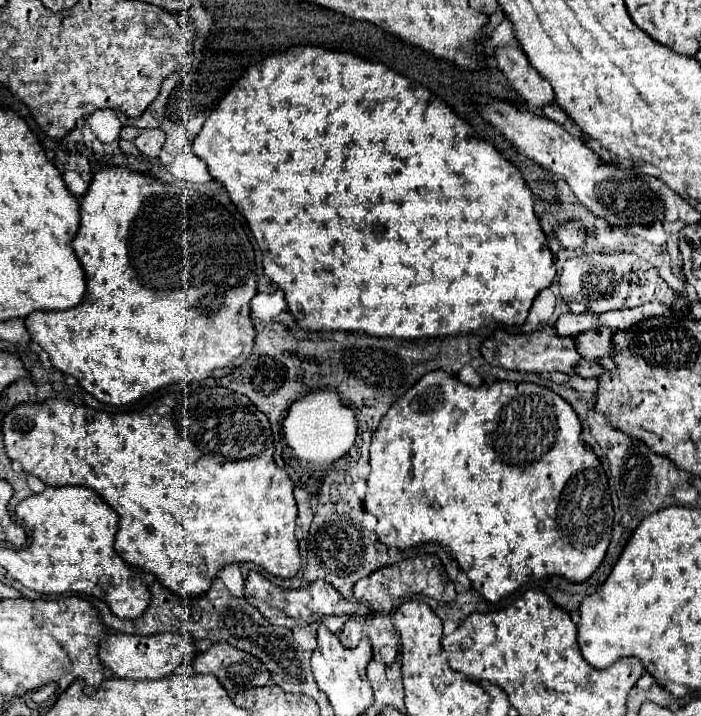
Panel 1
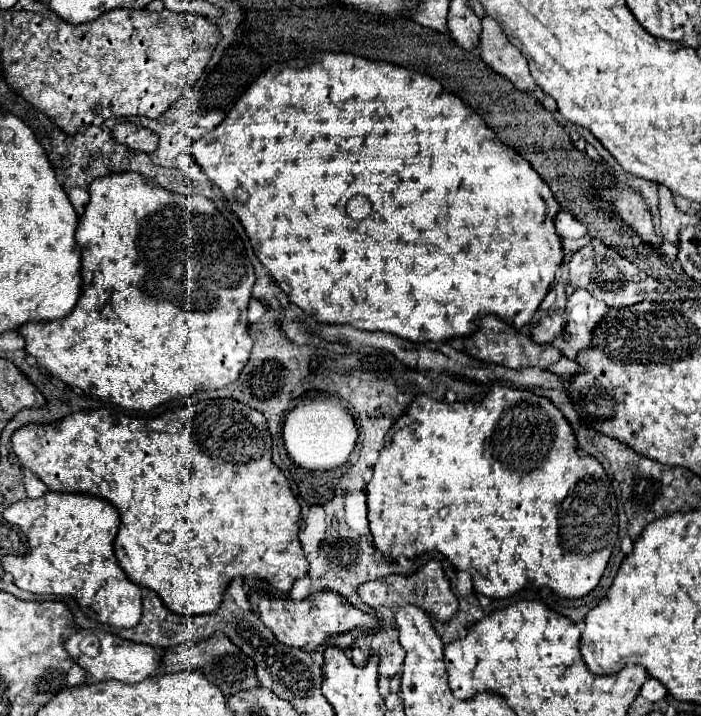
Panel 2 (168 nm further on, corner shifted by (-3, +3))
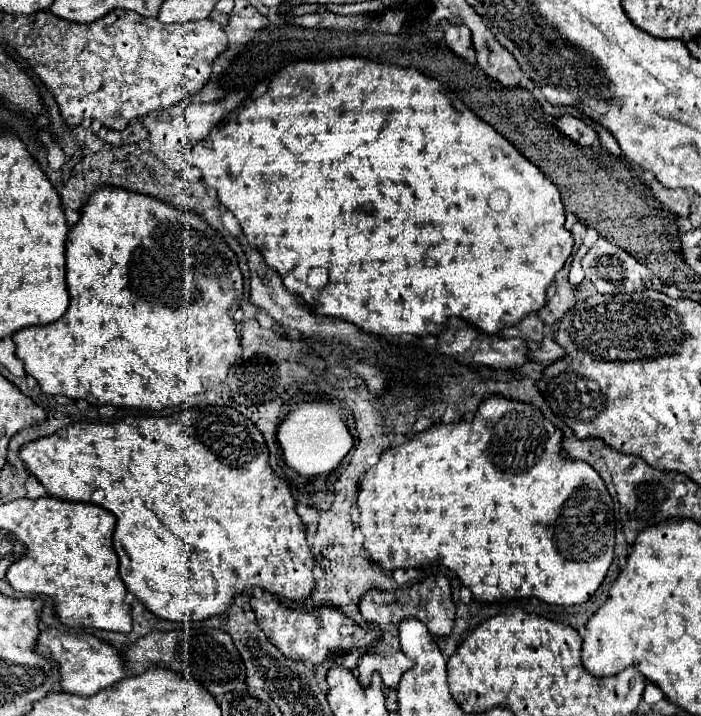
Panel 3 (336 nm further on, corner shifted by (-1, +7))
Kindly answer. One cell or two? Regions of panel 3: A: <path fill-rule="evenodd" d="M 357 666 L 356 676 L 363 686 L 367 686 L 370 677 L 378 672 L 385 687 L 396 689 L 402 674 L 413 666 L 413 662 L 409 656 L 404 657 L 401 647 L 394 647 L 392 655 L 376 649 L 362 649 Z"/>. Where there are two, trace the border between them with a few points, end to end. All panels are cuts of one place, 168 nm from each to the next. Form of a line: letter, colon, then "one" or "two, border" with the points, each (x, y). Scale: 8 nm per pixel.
A: one

